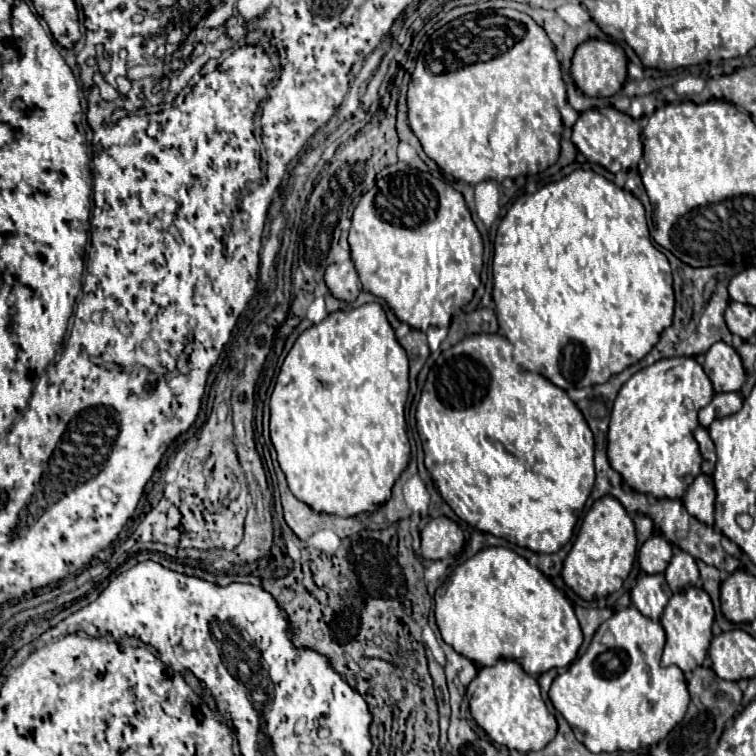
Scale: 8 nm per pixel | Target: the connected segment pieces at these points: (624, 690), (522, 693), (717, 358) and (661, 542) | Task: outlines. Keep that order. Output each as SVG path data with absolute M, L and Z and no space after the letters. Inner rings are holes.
M634 605L614 613L594 633L590 647L582 657L572 661L564 673L560 673L548 691L552 705L570 723L578 741L592 753L602 751L640 751L648 745L664 739L684 717L690 703L686 679L678 667L660 667L666 633L660 623L644 617Z
M500 659L492 667L482 667L468 685L466 699L470 703L474 721L498 745L516 749L520 753L540 751L556 735L556 719L546 709L536 679L524 673L524 669L512 659Z
M718 341L708 349L704 357L704 371L710 377L716 393L740 391L746 379L740 355L724 341Z
M652 535L638 553L640 569L648 575L664 573L672 559L672 545L662 535Z

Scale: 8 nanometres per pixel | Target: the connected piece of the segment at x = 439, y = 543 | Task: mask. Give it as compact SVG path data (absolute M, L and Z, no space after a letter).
M436 517L422 529L422 557L424 559L444 559L464 547L462 529L448 517Z

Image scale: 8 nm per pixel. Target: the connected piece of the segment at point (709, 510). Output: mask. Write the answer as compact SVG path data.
M698 475L694 483L688 487L686 495L682 497L684 507L694 515L696 519L702 519L702 523L712 525L714 523L714 507L716 507L716 491L710 475Z

